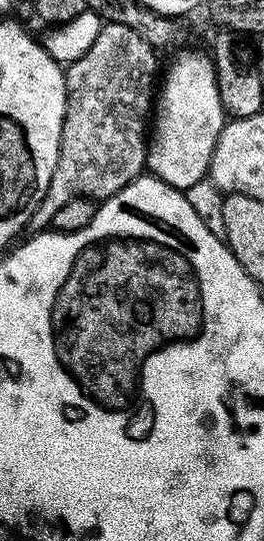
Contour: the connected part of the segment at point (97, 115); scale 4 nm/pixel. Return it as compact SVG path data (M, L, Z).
M109 22L100 25L97 40L93 40L89 52L66 67L67 114L63 118L59 159L57 168L53 168L53 180L49 180L49 188L31 217L29 226L32 231L46 231L53 216L61 207L69 204L71 198L111 198L144 173L149 145L149 119L153 114L157 75L160 73L159 62L151 46L152 43L133 32L133 28Z

